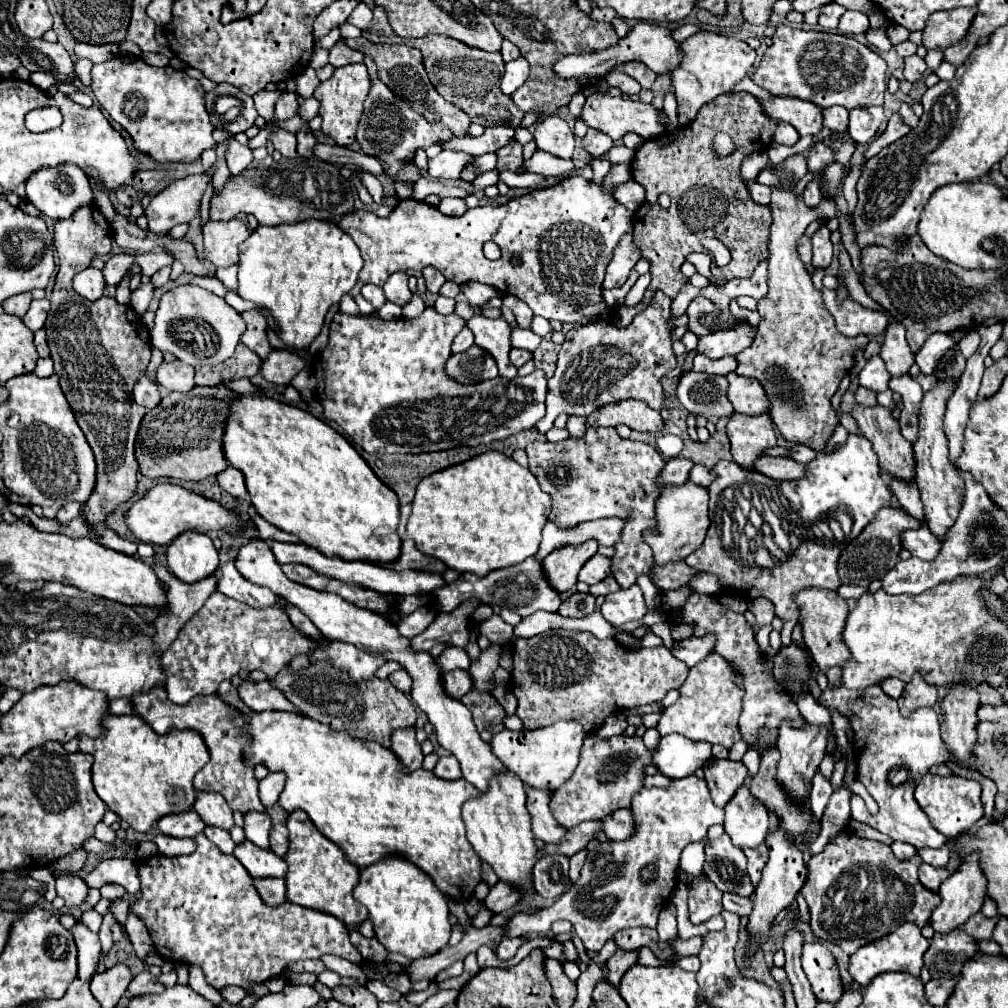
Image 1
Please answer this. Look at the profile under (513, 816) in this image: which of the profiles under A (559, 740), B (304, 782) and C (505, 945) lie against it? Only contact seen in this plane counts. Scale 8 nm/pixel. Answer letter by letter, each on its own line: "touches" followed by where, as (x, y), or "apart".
A: touches (517, 776)
B: touches (465, 828)
C: apart

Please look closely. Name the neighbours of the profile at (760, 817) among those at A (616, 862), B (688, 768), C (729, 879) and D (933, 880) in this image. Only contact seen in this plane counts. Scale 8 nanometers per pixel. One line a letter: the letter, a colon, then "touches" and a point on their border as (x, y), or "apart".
A: touches (724, 815)
B: apart
C: touches (731, 840)
D: apart

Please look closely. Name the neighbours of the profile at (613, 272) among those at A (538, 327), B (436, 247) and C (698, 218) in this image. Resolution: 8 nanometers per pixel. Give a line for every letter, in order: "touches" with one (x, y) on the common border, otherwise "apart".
A: apart
B: touches (612, 256)
C: touches (636, 245)

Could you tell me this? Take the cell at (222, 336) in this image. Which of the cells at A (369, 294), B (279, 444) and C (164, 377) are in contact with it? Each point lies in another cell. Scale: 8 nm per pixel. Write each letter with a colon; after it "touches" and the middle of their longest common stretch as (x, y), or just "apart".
A: apart
B: apart
C: touches (185, 363)

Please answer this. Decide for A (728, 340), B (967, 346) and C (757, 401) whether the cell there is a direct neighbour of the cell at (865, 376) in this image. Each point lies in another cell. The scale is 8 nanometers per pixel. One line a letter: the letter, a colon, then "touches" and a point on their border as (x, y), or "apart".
A: apart
B: apart
C: apart

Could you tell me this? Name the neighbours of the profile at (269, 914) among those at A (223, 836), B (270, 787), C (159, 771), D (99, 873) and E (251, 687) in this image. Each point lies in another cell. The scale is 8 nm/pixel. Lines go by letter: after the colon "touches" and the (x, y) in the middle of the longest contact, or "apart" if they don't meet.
A: touches (215, 844)
B: apart
C: apart
D: touches (138, 876)
E: apart

